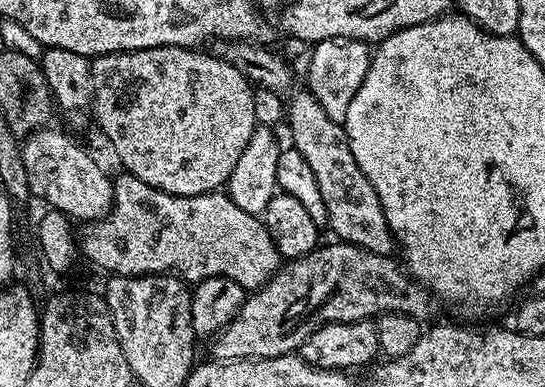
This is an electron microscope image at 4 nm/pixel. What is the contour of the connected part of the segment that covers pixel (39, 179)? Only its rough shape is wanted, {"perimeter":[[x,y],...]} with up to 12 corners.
{"perimeter":[[53,127],[23,138],[35,200],[73,222],[112,210],[100,165]]}

